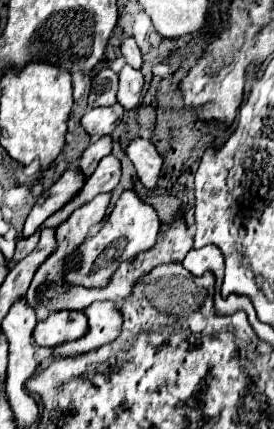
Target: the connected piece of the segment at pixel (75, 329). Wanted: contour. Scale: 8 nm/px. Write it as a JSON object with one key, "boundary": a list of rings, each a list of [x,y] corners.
{"boundary":[[[83,310],[53,312],[45,322],[37,322],[33,334],[39,346],[55,348],[63,342],[83,338],[83,334],[87,334],[87,316]]]}

